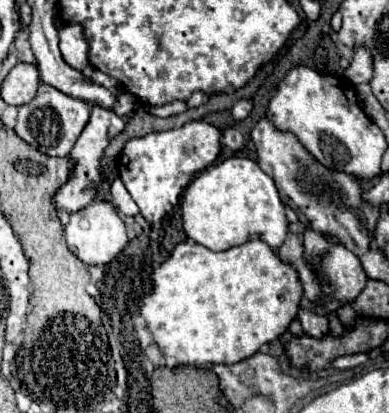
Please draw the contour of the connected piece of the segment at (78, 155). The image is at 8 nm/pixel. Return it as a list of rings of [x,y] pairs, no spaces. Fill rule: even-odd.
[[[95,105],[95,107],[91,109],[91,119],[89,119],[89,123],[85,125],[81,137],[77,139],[77,143],[75,143],[71,155],[69,155],[69,157],[75,161],[75,171],[73,171],[73,175],[69,177],[69,181],[67,181],[67,183],[57,191],[57,195],[53,197],[53,205],[55,205],[57,209],[63,207],[63,209],[67,209],[69,213],[75,213],[77,209],[83,209],[85,205],[89,205],[89,201],[95,199],[97,189],[99,189],[97,185],[101,183],[99,159],[101,159],[103,149],[107,147],[107,143],[109,143],[113,137],[117,137],[123,129],[125,129],[125,119],[121,119],[121,117],[115,115],[113,111],[103,109],[103,107],[99,107],[99,105]]]

